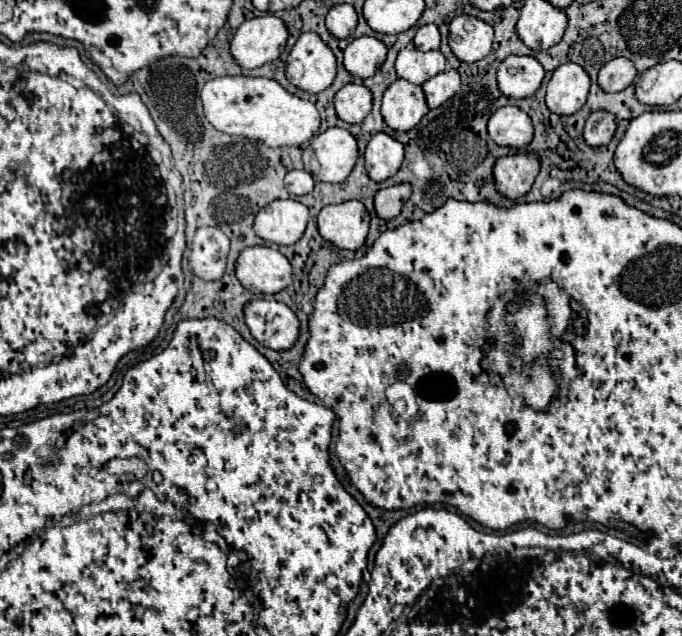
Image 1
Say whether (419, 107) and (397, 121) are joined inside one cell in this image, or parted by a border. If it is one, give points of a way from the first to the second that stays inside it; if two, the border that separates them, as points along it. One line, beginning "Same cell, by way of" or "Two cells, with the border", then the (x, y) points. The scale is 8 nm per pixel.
Same cell, by way of (413, 121)

